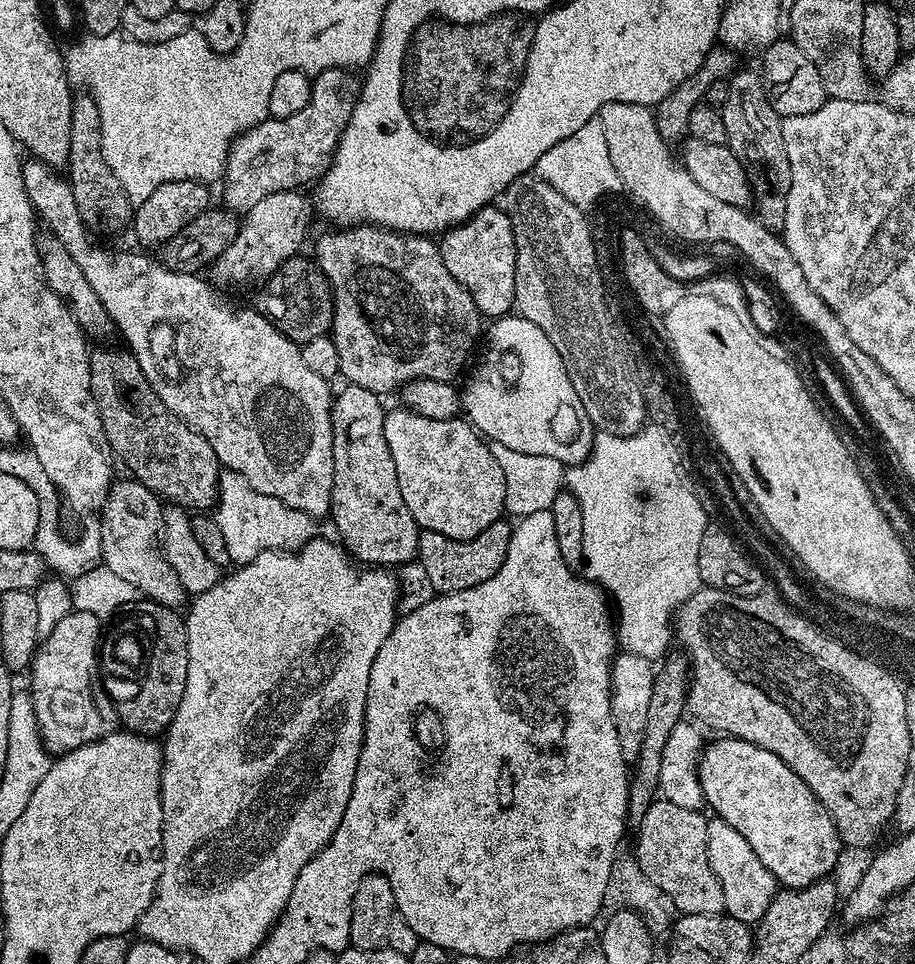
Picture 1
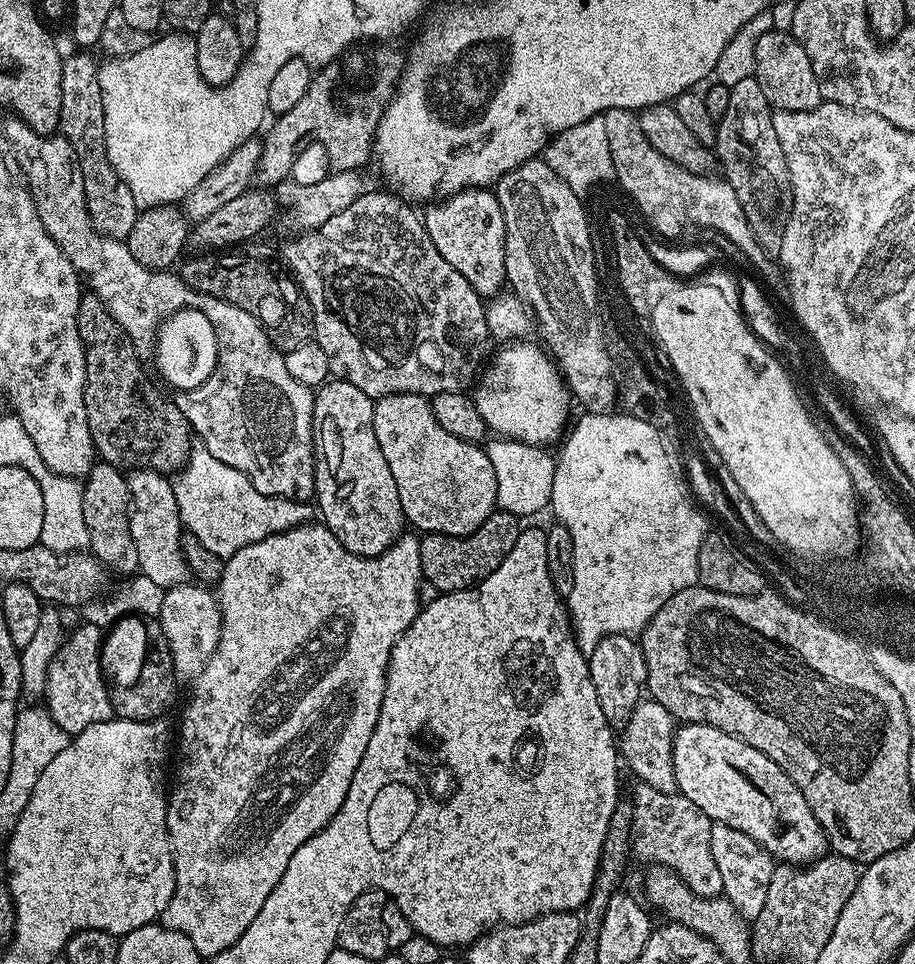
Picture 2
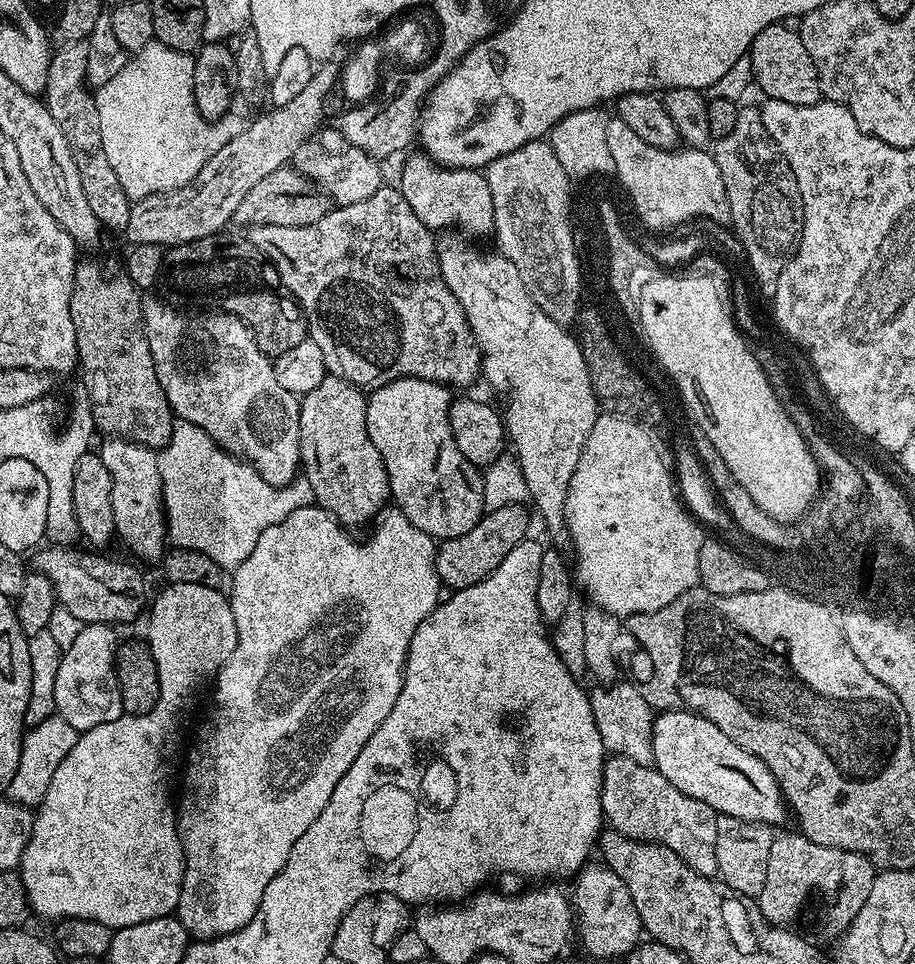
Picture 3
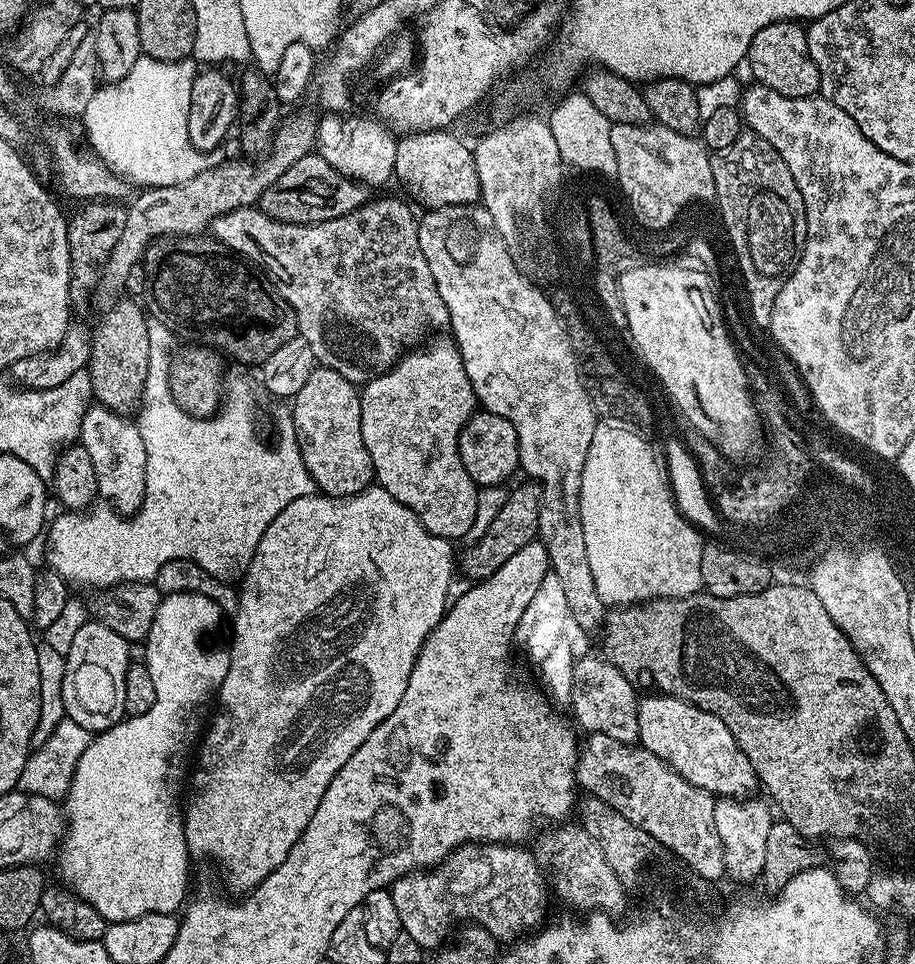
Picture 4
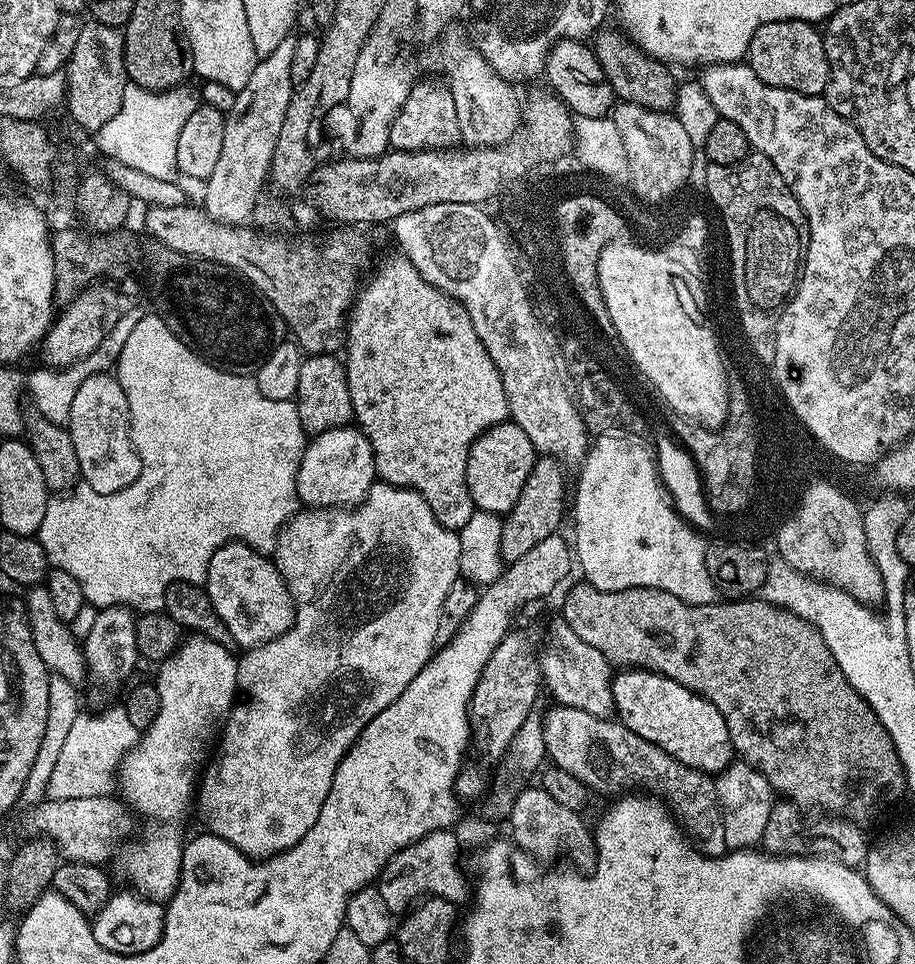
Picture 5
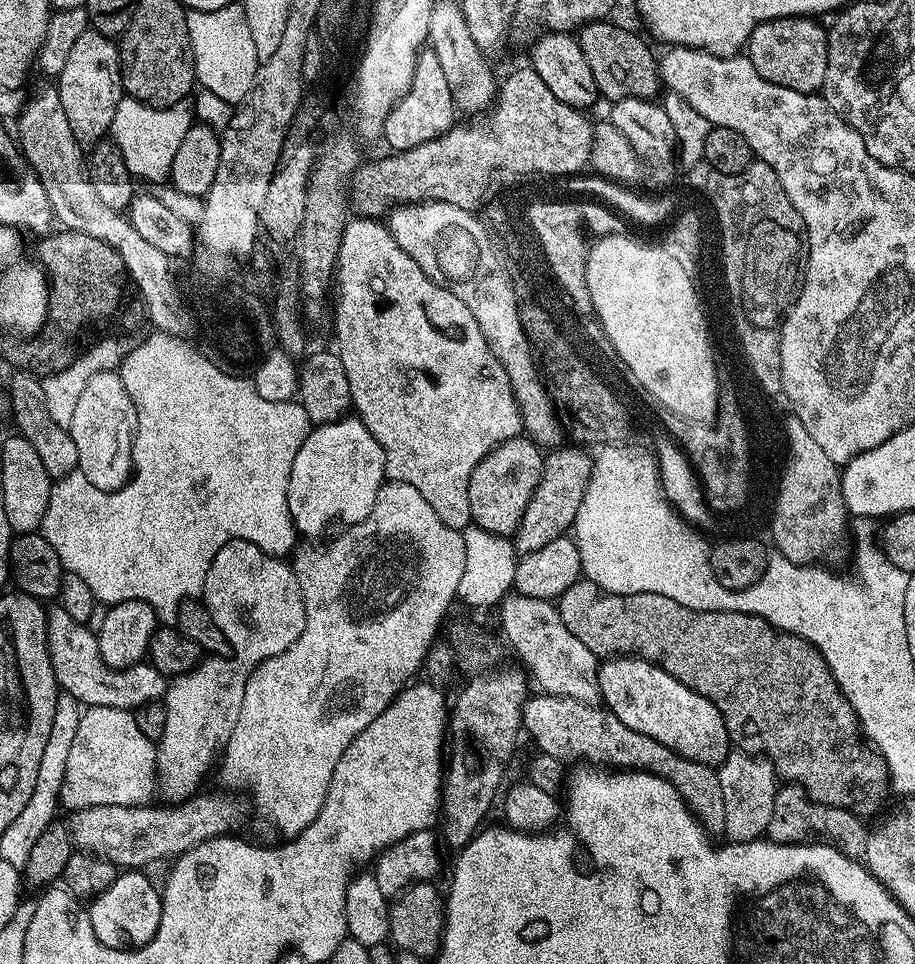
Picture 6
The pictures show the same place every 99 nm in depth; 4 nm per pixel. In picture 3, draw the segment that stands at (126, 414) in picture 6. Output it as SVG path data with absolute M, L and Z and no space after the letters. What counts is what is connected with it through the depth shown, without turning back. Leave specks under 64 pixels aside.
M108 438L103 442L105 444L98 448L98 454L102 458L102 466L110 470L116 536L124 539L129 550L137 556L137 561L159 561L166 551L166 521L162 478L156 465L157 453L129 440Z

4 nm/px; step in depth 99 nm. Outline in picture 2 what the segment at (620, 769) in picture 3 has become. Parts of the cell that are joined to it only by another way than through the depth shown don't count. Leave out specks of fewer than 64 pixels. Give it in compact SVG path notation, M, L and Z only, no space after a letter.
M637 783L636 789L632 792L630 803L634 810L634 826L632 827L632 855L638 861L645 860L645 865L661 864L663 868L674 870L690 890L699 896L719 896L722 893L722 877L718 871L718 866L714 863L714 853L710 851L710 830L714 821L690 798L680 795L679 792L663 792L654 790L654 786Z

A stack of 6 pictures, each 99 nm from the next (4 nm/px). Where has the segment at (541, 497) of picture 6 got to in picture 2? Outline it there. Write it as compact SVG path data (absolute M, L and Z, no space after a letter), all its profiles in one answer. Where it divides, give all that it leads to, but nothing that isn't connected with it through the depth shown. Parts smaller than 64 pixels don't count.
M494 511L478 530L474 530L469 536L447 536L437 532L429 532L419 537L420 567L423 579L428 580L437 589L437 593L461 592L467 588L474 588L480 581L485 580L514 550L514 542L518 542L522 531L521 517L509 512Z

